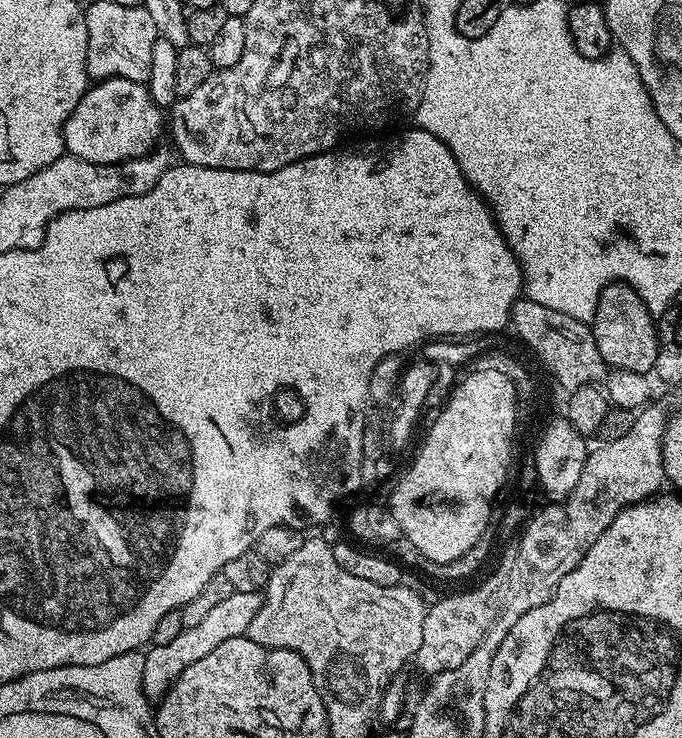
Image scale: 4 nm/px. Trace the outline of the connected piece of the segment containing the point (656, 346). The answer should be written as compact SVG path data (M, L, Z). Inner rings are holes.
M613 282L601 290L590 327L598 342L598 354L602 354L609 369L621 368L645 374L655 369L661 345L658 324L644 299L629 284Z

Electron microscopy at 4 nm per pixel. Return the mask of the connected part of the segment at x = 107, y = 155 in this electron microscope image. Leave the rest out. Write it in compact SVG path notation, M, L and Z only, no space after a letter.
M123 76L97 81L84 92L77 106L67 116L63 126L64 149L67 155L96 165L120 164L132 157L147 155L157 145L156 140L162 132L162 116L163 109L153 102L145 83L140 84Z

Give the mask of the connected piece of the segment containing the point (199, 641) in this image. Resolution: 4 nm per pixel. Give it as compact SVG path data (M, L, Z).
M233 591L230 598L214 606L197 626L181 631L173 642L151 645L145 651L142 668L143 692L149 701L158 702L168 692L170 685L181 676L186 666L193 665L194 662L206 657L227 639L245 635L254 620L254 615L261 608L262 600L263 595L260 592Z

